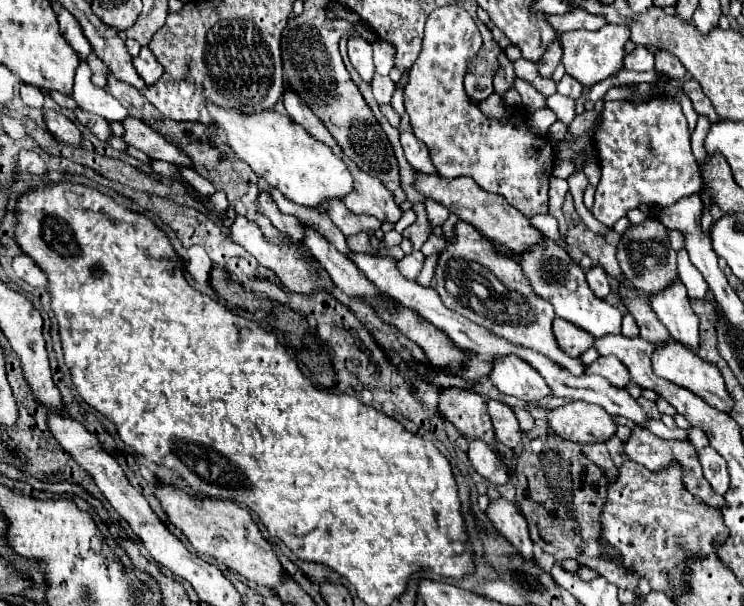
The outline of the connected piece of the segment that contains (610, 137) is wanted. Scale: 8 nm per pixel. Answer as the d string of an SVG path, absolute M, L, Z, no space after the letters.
M652 96L650 102L606 102L604 110L600 112L600 122L594 130L594 150L598 152L598 164L602 168L602 178L596 186L594 194L594 206L592 216L606 224L614 226L626 212L638 208L640 204L656 206L656 208L668 208L680 198L692 196L702 190L702 172L694 160L694 154L690 150L690 134L688 124L682 114L680 104L672 96Z

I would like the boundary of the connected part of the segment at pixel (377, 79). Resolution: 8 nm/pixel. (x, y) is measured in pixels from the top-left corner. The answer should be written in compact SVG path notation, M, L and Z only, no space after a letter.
M374 74L370 86L372 86L374 98L376 98L378 104L390 104L390 98L392 98L392 92L396 90L396 84L388 76Z

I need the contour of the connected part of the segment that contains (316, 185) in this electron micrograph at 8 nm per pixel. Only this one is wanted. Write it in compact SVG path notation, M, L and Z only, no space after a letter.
M206 102L216 126L224 130L226 144L234 150L236 158L246 162L258 178L280 190L288 200L302 206L318 206L324 198L344 198L352 190L352 176L346 164L322 142L310 138L296 122L274 110L246 114L234 108L222 108Z

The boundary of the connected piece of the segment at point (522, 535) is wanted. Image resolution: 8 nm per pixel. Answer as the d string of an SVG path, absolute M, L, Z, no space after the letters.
M500 498L500 500L490 502L486 516L490 518L490 522L498 530L498 534L504 536L526 562L530 562L534 542L528 534L526 520L522 518L522 514L518 514L518 508L512 502Z

